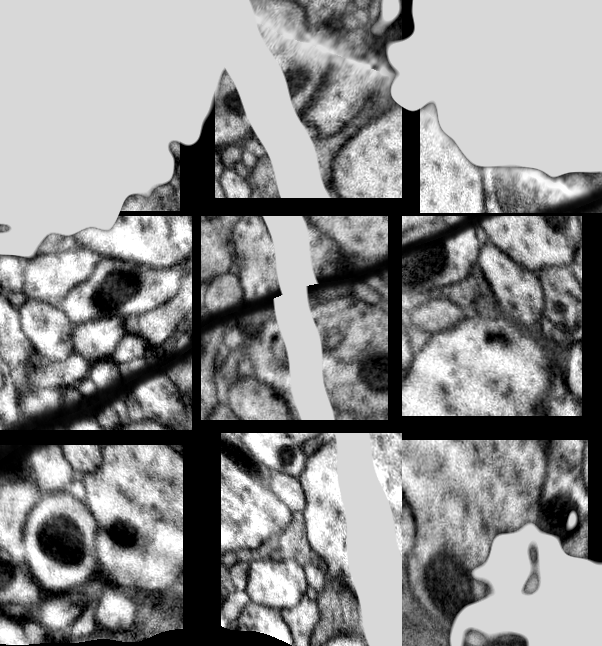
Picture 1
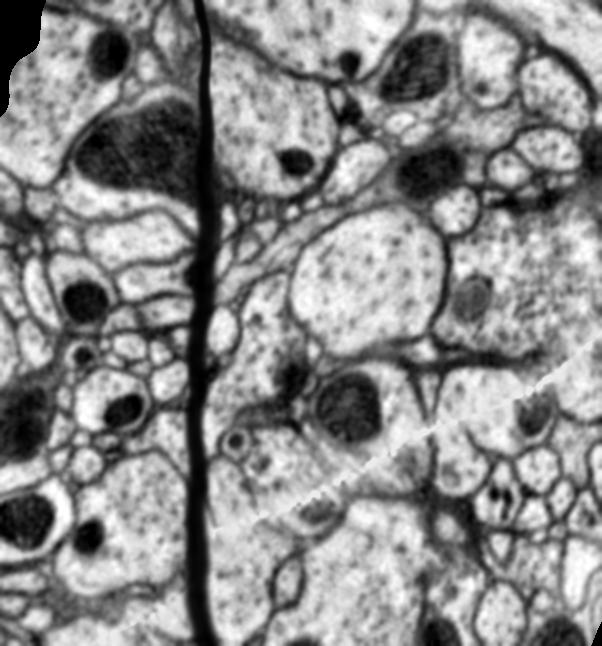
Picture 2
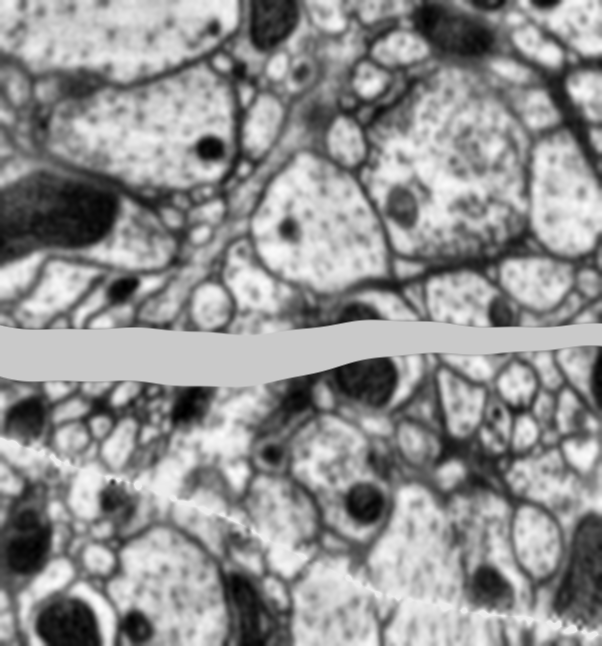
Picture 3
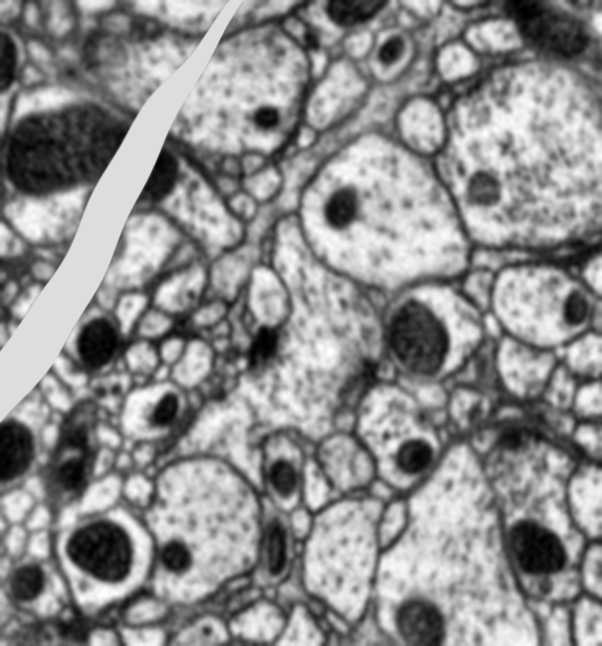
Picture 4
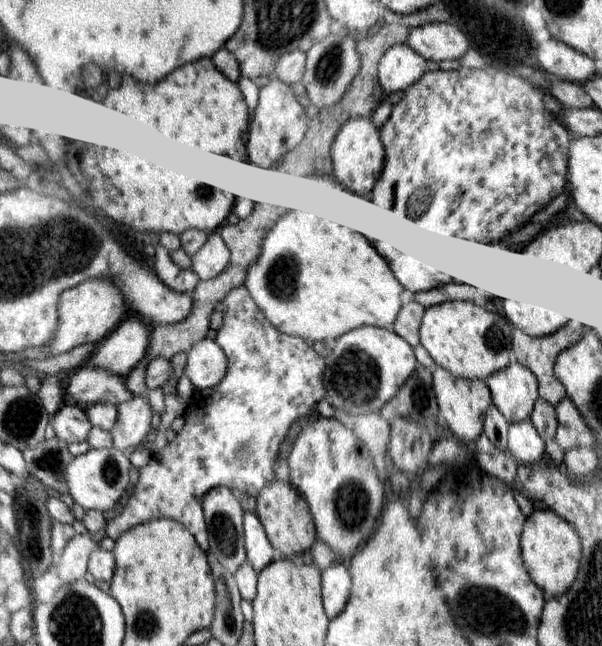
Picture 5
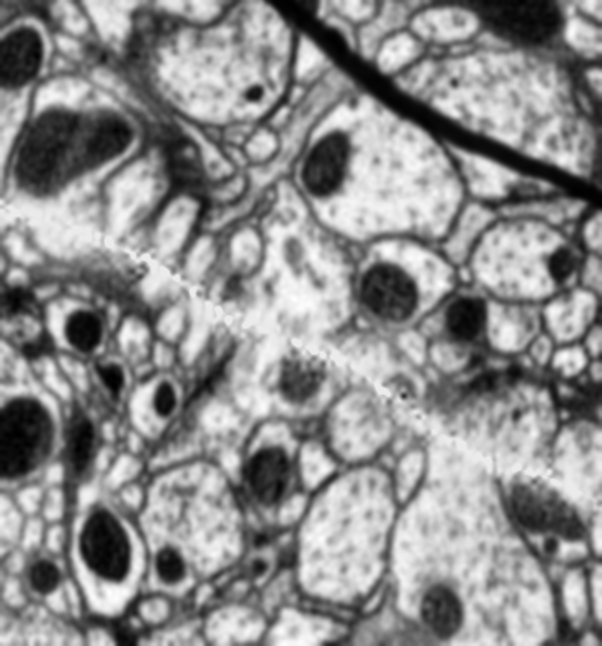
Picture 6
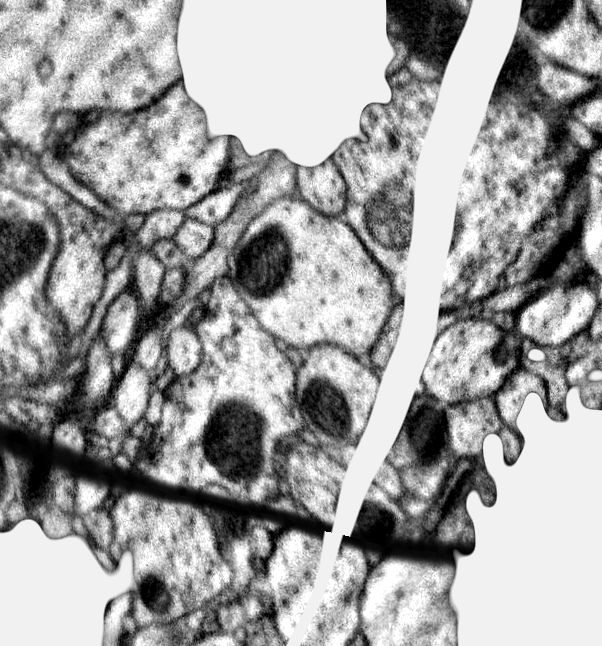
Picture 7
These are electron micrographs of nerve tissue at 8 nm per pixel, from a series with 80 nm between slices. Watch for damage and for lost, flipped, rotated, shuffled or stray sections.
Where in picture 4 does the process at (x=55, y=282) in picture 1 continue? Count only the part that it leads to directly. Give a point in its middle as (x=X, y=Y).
(x=149, y=240)

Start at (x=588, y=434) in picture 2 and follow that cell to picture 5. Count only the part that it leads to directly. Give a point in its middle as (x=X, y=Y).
(x=541, y=355)

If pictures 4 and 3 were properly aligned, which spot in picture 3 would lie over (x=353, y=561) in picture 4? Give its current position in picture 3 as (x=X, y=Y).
(x=350, y=633)

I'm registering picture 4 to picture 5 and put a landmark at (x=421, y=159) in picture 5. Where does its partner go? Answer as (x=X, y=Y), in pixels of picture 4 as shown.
(x=482, y=144)

